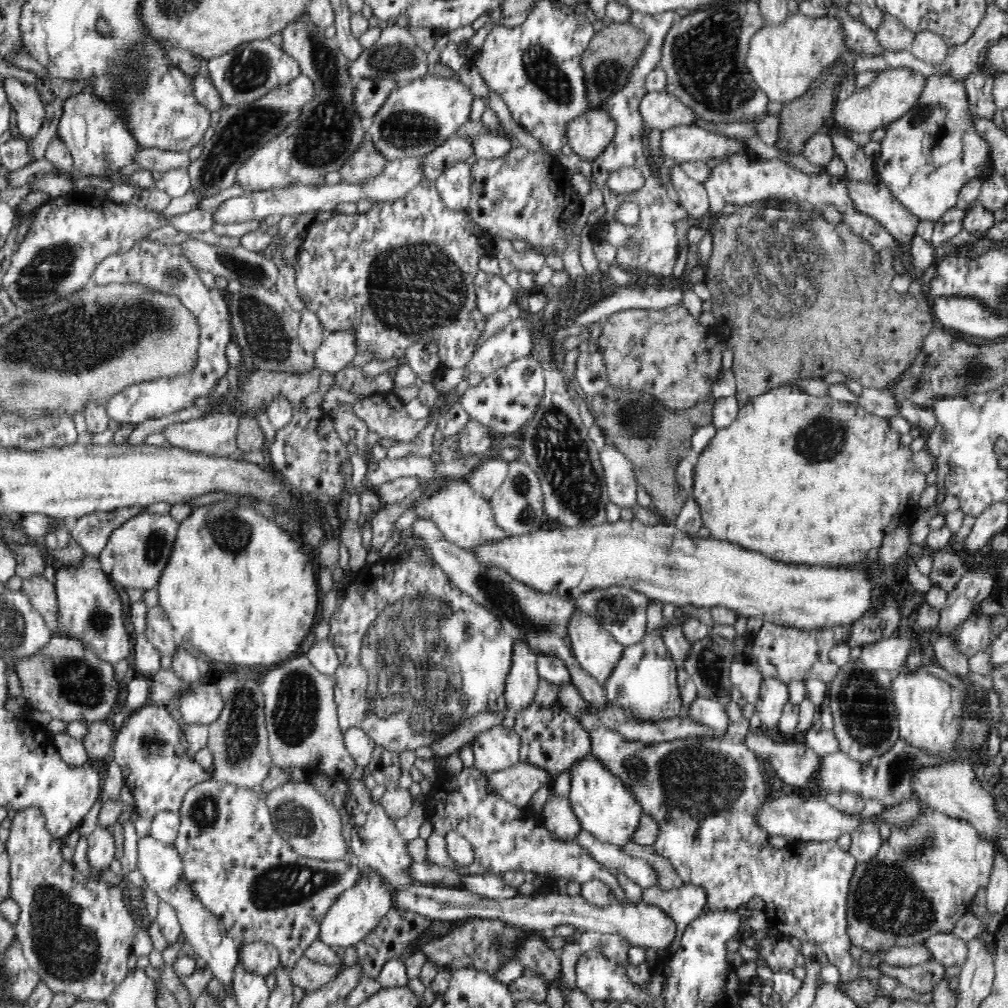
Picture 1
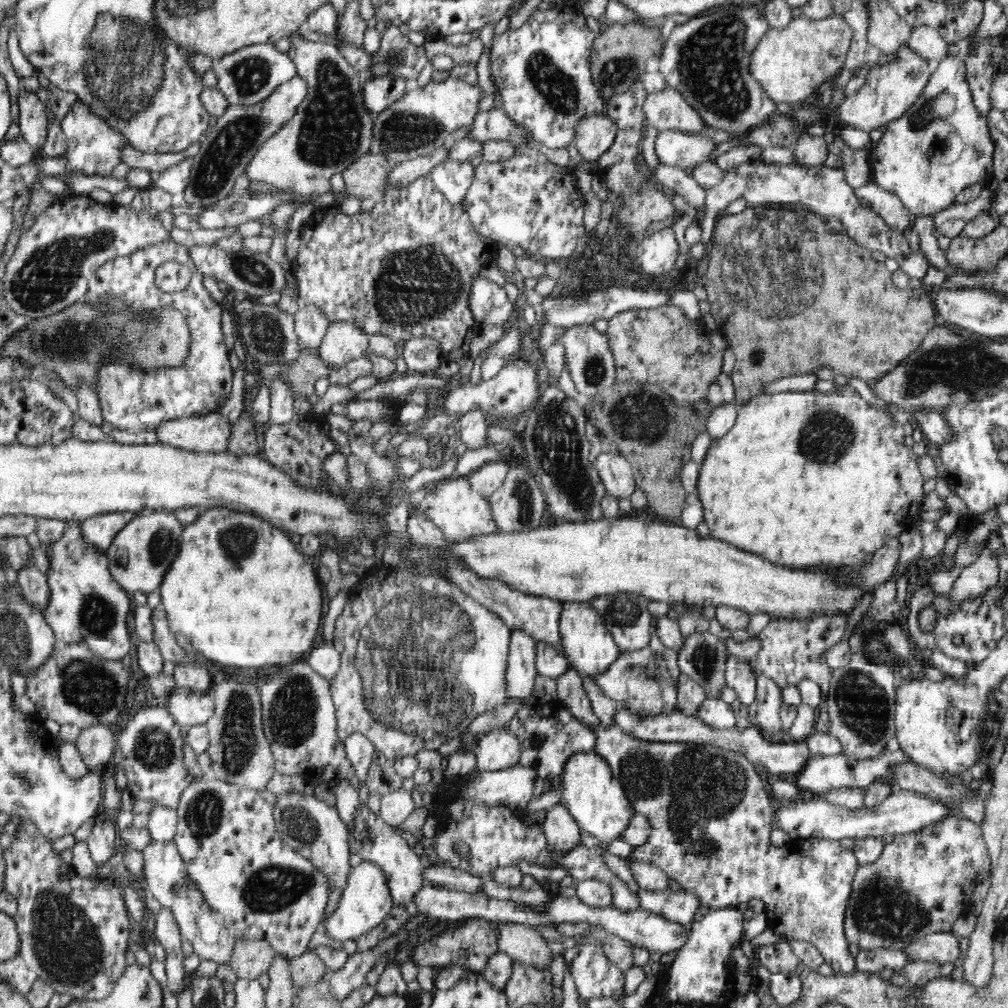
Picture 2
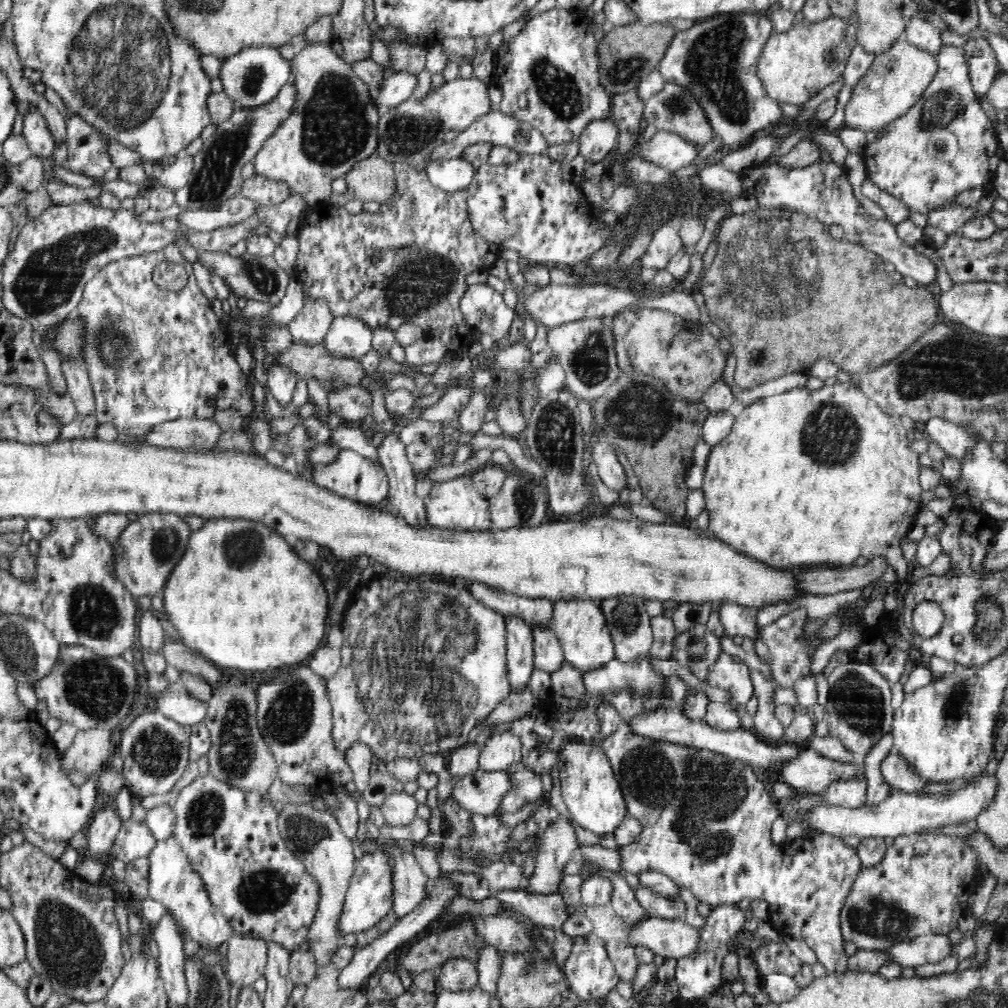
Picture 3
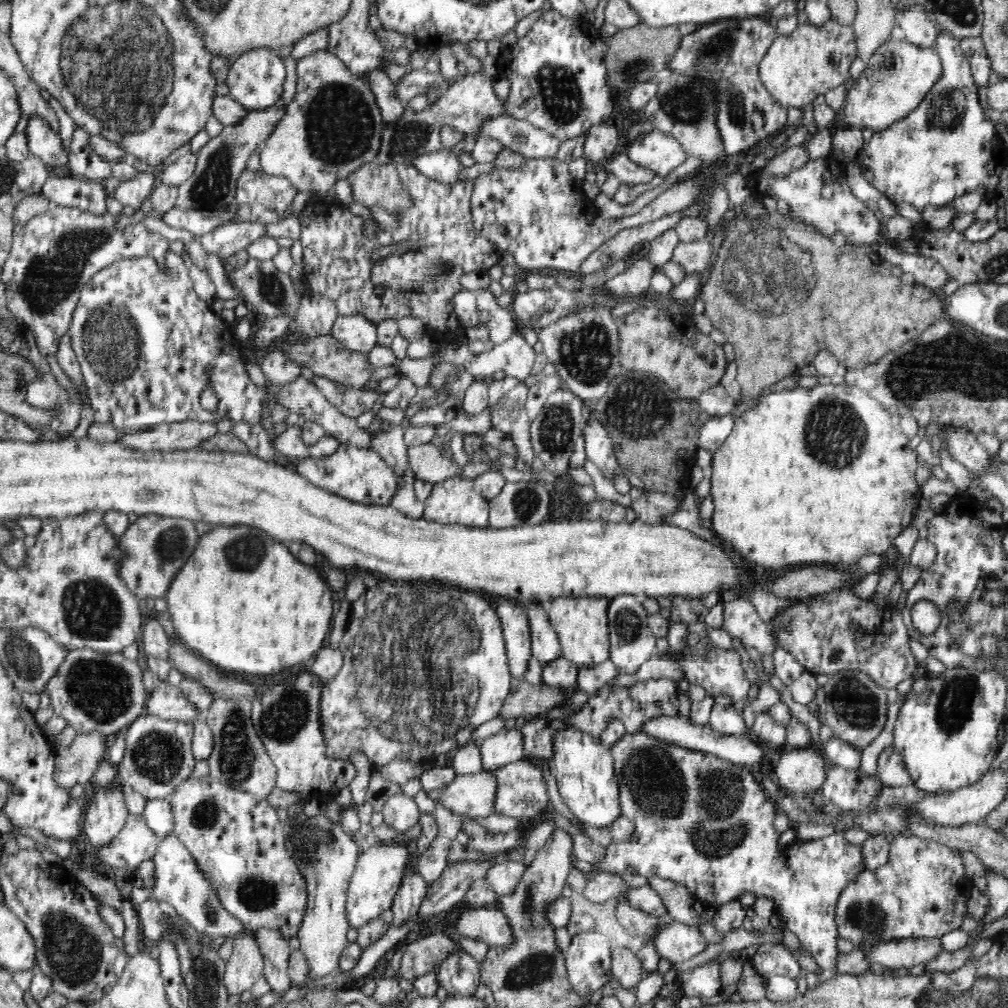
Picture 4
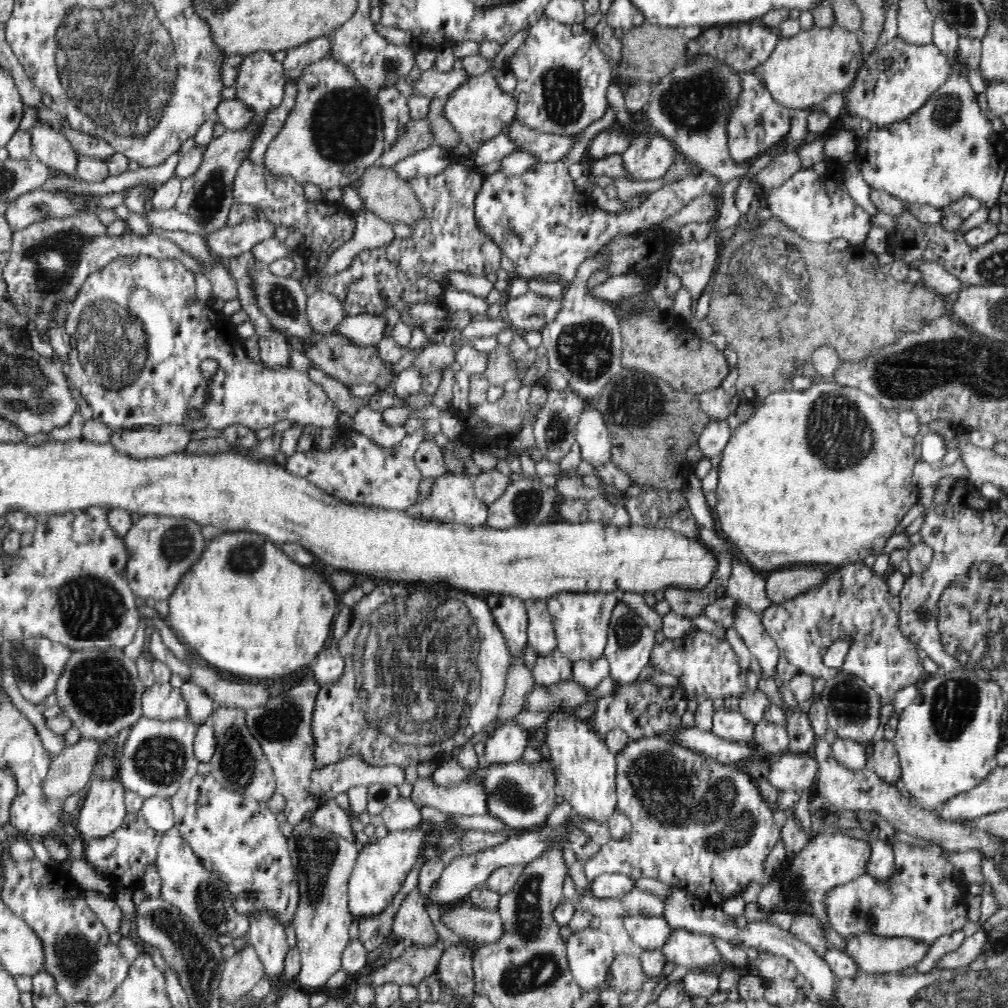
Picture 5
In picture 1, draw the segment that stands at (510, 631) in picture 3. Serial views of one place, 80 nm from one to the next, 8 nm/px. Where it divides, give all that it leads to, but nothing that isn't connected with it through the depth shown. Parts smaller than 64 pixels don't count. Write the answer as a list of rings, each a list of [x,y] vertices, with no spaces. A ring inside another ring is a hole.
[[[514,640],[513,664],[505,682],[507,710],[520,712],[534,700],[538,681],[537,653],[525,640]]]

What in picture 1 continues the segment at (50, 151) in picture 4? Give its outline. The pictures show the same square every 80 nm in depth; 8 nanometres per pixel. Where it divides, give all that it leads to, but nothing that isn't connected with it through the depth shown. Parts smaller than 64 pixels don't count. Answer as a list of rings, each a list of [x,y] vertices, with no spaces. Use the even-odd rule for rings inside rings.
[[[14,78],[4,80],[4,88],[11,108],[16,111],[16,119],[20,136],[31,141],[42,128],[46,120],[44,104],[36,86],[24,85]]]

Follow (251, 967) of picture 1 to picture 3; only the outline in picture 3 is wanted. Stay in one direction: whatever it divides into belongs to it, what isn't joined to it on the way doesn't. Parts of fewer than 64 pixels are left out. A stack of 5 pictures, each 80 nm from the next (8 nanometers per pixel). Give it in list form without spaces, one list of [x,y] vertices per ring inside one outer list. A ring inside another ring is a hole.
[[[238,931],[228,939],[225,976],[234,988],[251,986],[265,972],[268,945],[262,939],[244,936]]]

